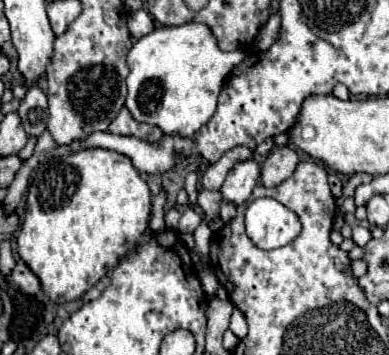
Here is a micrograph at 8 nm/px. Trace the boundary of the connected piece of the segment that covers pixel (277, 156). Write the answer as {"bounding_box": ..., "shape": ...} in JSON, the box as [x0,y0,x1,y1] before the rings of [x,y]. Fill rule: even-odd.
{"bounding_box":[260,147,298,187],"shape":[[[276,147],[270,151],[268,159],[262,163],[262,173],[260,173],[260,183],[266,187],[276,187],[282,181],[286,181],[296,165],[298,165],[298,155],[290,147]]]}

